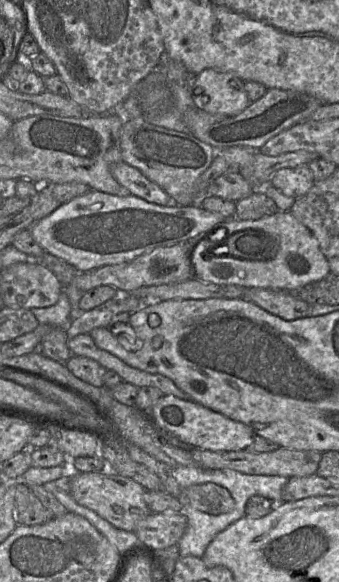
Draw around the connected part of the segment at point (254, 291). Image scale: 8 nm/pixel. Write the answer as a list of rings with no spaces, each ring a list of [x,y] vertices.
[[[249,287],[245,289],[242,298],[287,321],[310,316],[310,305],[299,299],[295,292]]]

